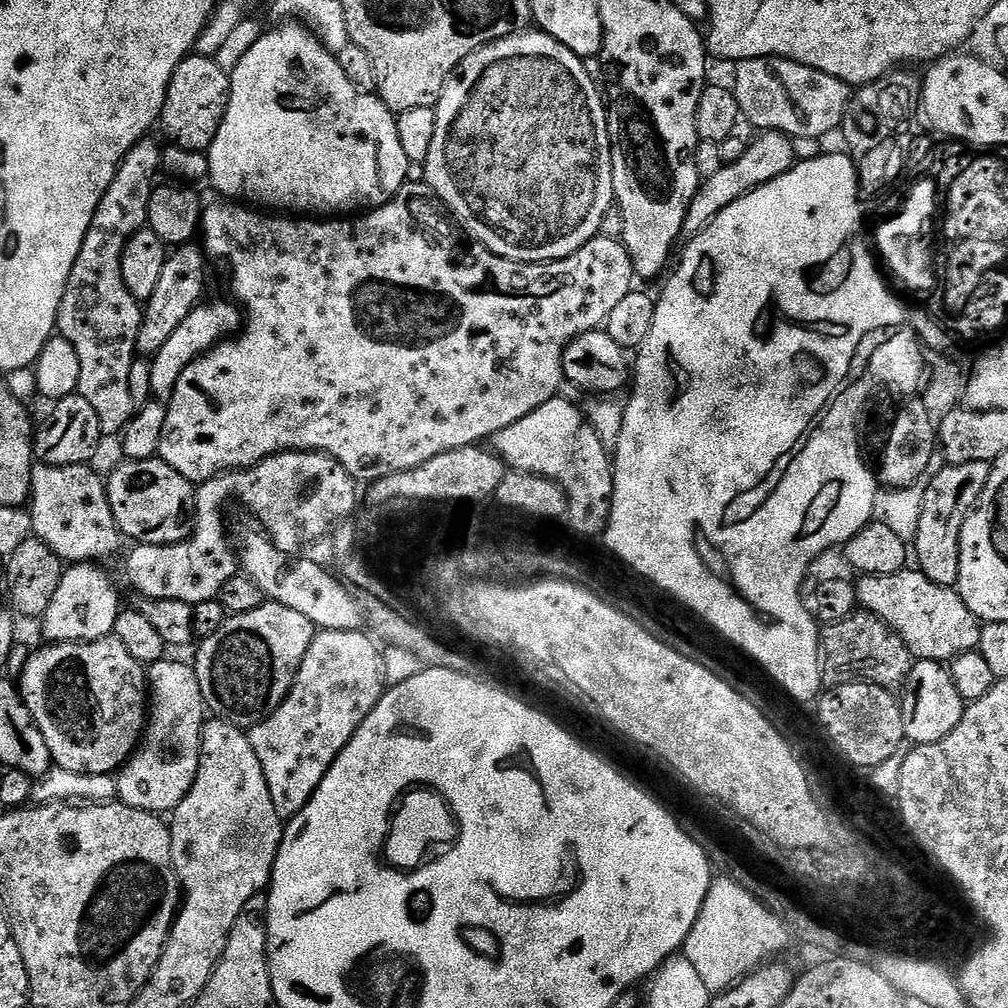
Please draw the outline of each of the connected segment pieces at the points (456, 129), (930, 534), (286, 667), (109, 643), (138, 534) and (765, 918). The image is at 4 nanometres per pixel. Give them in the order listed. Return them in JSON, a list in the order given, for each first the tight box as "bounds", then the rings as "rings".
[{"bounds":[424,30,614,264],"rings":[[[539,30],[516,32],[493,44],[471,52],[456,67],[446,82],[440,100],[436,103],[434,142],[430,142],[430,154],[424,163],[426,182],[432,188],[435,199],[440,199],[458,219],[464,228],[487,251],[502,258],[517,260],[523,264],[543,264],[550,260],[561,260],[574,254],[586,242],[600,235],[602,218],[614,206],[614,182],[612,181],[612,140],[608,136],[608,109],[605,97],[596,89],[592,76],[587,72],[585,61],[575,56],[562,42],[550,38]]]},{"bounds":[914,462,992,588],"rings":[[[966,462],[965,464],[945,463],[944,468],[937,467],[931,473],[930,479],[924,484],[924,497],[922,498],[922,518],[918,521],[918,534],[914,541],[914,560],[918,563],[919,572],[930,582],[934,582],[940,588],[955,588],[958,582],[958,554],[960,553],[960,539],[962,538],[962,526],[966,518],[976,506],[982,490],[992,473],[992,464],[986,462]]]},{"bounds":[194,602,317,730],"rings":[[[265,602],[249,613],[229,615],[218,634],[199,641],[194,659],[205,709],[215,719],[245,730],[270,718],[290,694],[317,631],[310,618],[275,602]]]},{"bounds":[18,635,150,776],"rings":[[[115,635],[107,636],[101,640],[95,640],[89,644],[54,644],[49,643],[48,648],[40,648],[36,653],[29,655],[25,662],[24,671],[18,677],[20,696],[26,702],[38,730],[42,730],[42,738],[46,738],[46,746],[50,746],[53,765],[57,768],[64,768],[68,772],[78,774],[102,774],[107,776],[115,773],[124,767],[132,759],[132,753],[136,751],[148,723],[150,711],[150,689],[145,665],[139,664],[128,651],[122,642],[116,640]]]},{"bounds":[106,458,197,544],"rings":[[[159,458],[125,459],[123,463],[106,476],[110,510],[114,514],[114,522],[121,537],[128,539],[129,536],[136,544],[181,544],[183,540],[188,539],[194,527],[197,485],[182,478],[182,474],[174,470],[174,466]]]},{"bounds":[682,878,790,994],"rings":[[[727,878],[713,879],[698,922],[686,938],[682,954],[698,970],[699,977],[712,994],[728,991],[733,984],[755,972],[761,964],[771,961],[790,943],[790,935],[779,921],[758,900],[740,885]]]}]

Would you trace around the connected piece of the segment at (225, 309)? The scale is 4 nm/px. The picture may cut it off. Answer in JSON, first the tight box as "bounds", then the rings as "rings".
{"bounds":[150,303,242,401],"rings":[[[201,303],[199,308],[195,308],[183,320],[182,326],[178,326],[178,330],[174,330],[174,335],[166,342],[166,346],[162,346],[162,350],[158,350],[158,354],[151,357],[150,386],[152,395],[157,401],[171,400],[182,370],[186,370],[186,366],[190,366],[192,360],[210,351],[211,348],[215,348],[221,340],[241,331],[242,312],[235,303],[232,303],[233,305],[208,303]]]}

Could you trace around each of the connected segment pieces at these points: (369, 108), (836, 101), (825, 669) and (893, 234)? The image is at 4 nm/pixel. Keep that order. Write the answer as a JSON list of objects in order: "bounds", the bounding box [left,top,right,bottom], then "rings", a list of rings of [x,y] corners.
[{"bounds":[206,22,409,218],"rings":[[[284,22],[276,27],[280,28],[274,29],[273,32],[272,29],[265,31],[264,35],[258,38],[258,42],[254,42],[254,46],[247,52],[246,58],[230,74],[232,89],[228,99],[228,109],[224,115],[222,126],[206,153],[210,181],[212,180],[213,186],[224,195],[221,197],[227,198],[229,201],[248,201],[253,205],[263,206],[268,210],[279,210],[284,214],[315,214],[320,218],[332,218],[339,213],[336,212],[339,208],[345,208],[348,211],[345,213],[348,214],[381,208],[383,204],[396,197],[398,190],[404,187],[408,179],[409,163],[406,158],[406,150],[402,150],[402,141],[398,138],[396,116],[381,102],[379,95],[360,92],[353,86],[350,78],[346,78],[346,74],[342,74],[342,66],[338,66],[335,55],[324,47],[323,42],[309,27],[300,22]]]},{"bounds":[730,56,854,141],"rings":[[[759,56],[738,60],[734,68],[736,77],[730,81],[730,87],[736,96],[741,117],[749,120],[756,130],[780,132],[797,141],[819,141],[822,136],[836,132],[854,97],[853,85],[786,58]]]},{"bounds":[820,610,914,690],"rings":[[[857,610],[837,624],[829,624],[820,634],[820,667],[825,689],[837,688],[839,684],[866,683],[889,690],[903,689],[912,669],[914,657],[886,622],[872,613]]]},{"bounds":[876,180,936,292],"rings":[[[930,180],[917,181],[904,208],[878,230],[876,238],[881,254],[892,266],[893,272],[912,290],[928,292],[936,284],[931,269],[932,222],[936,212],[936,186]]]}]

